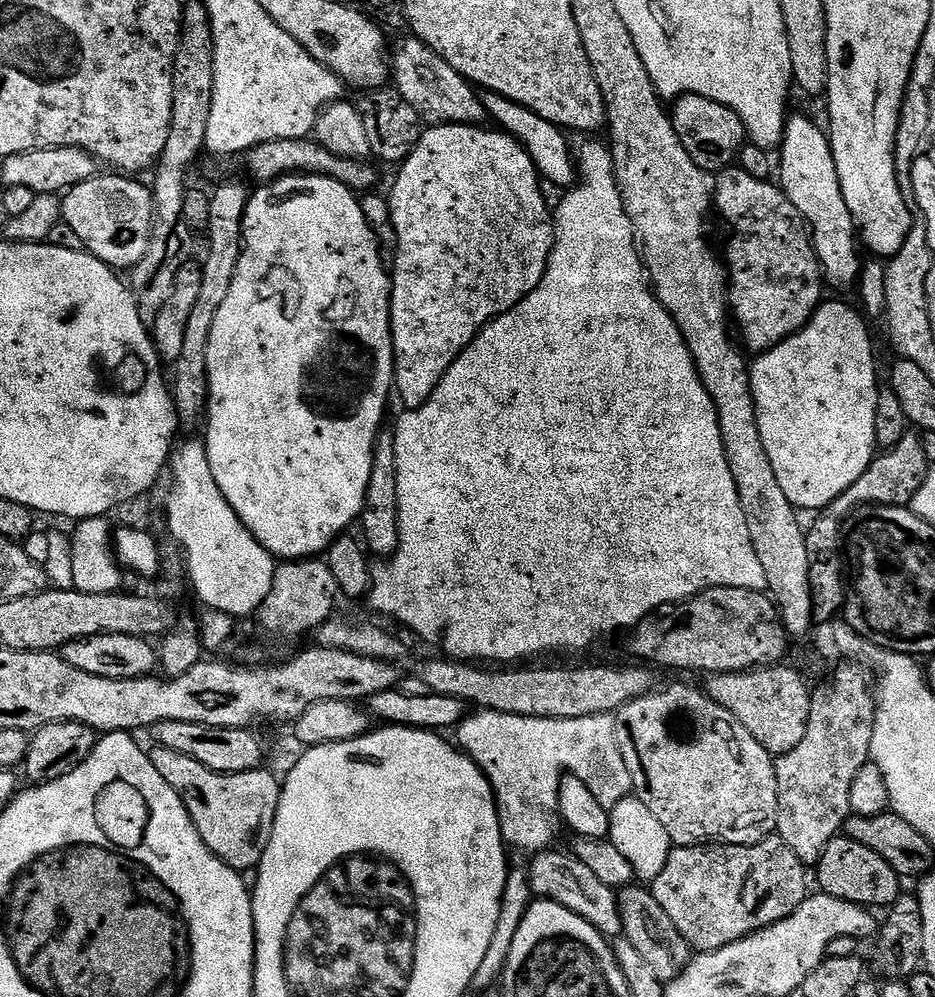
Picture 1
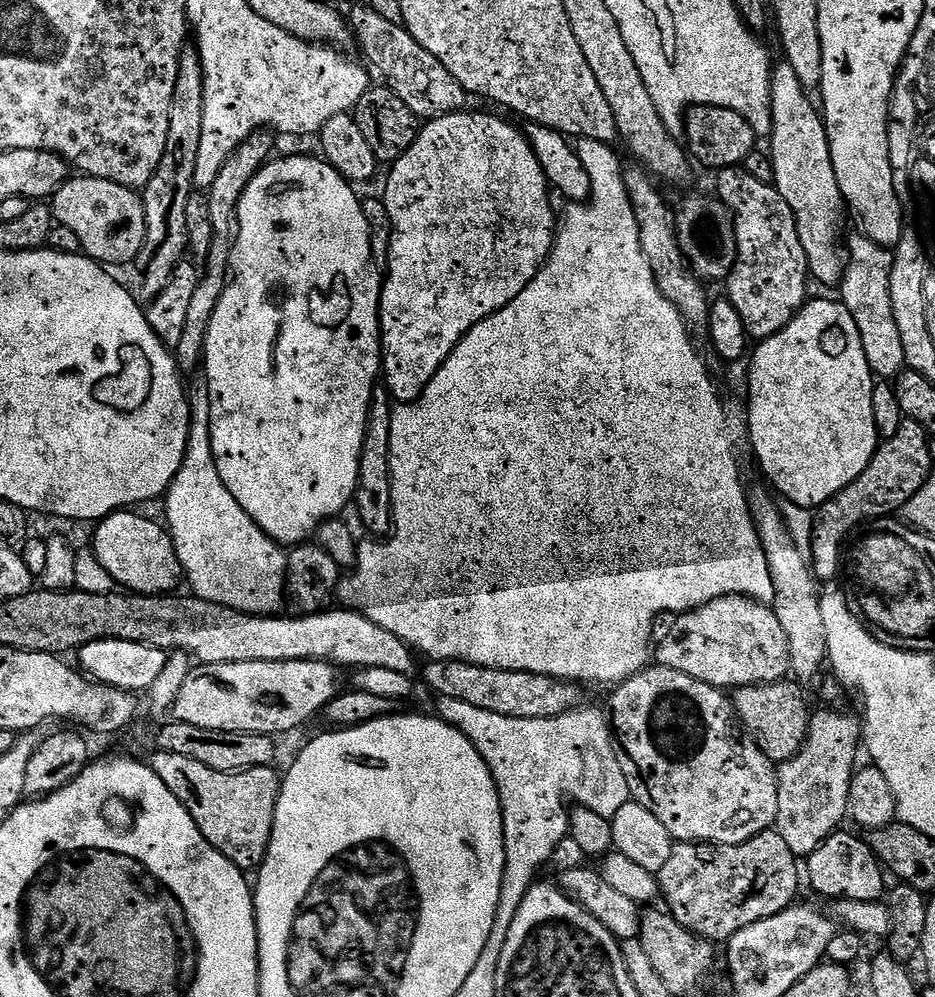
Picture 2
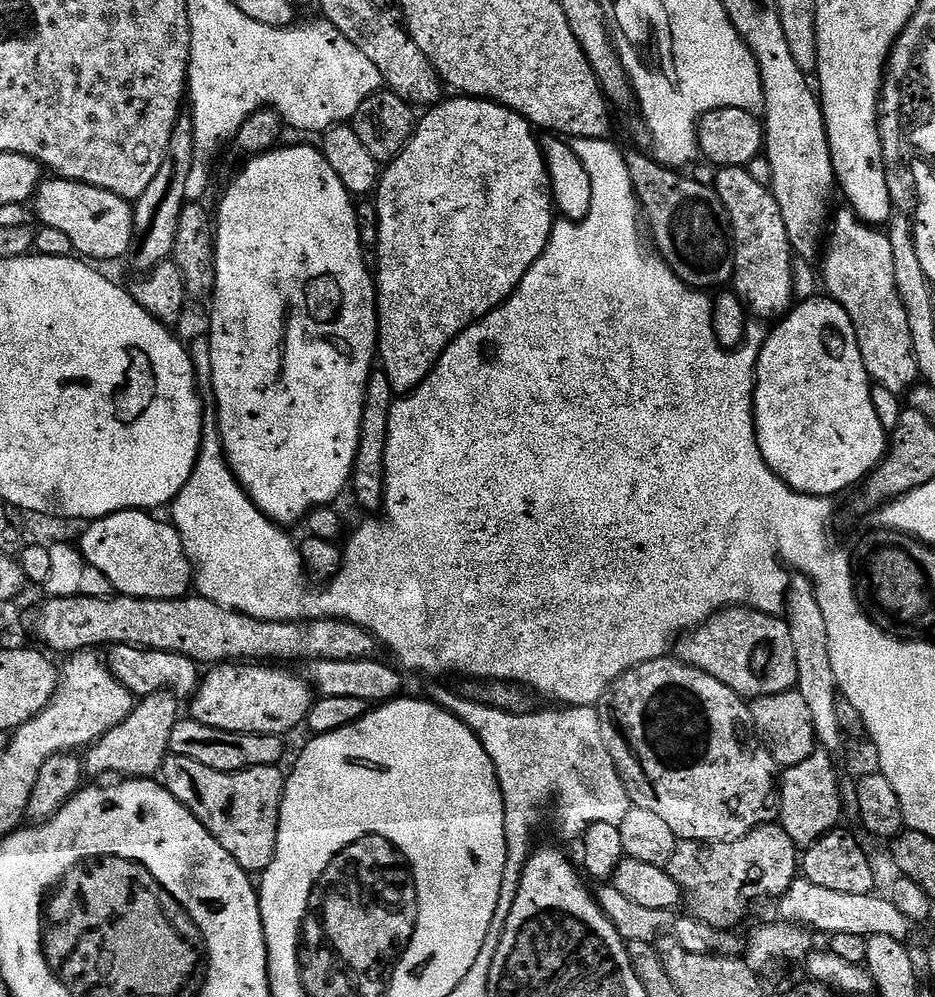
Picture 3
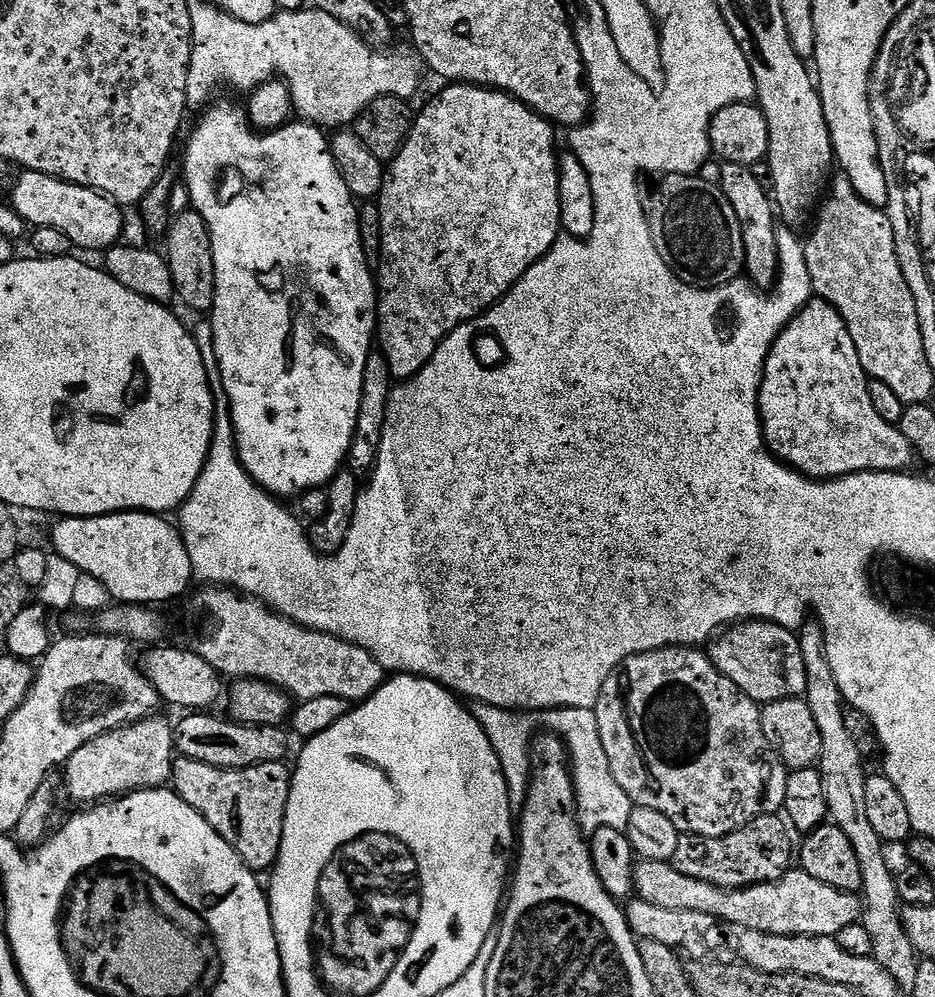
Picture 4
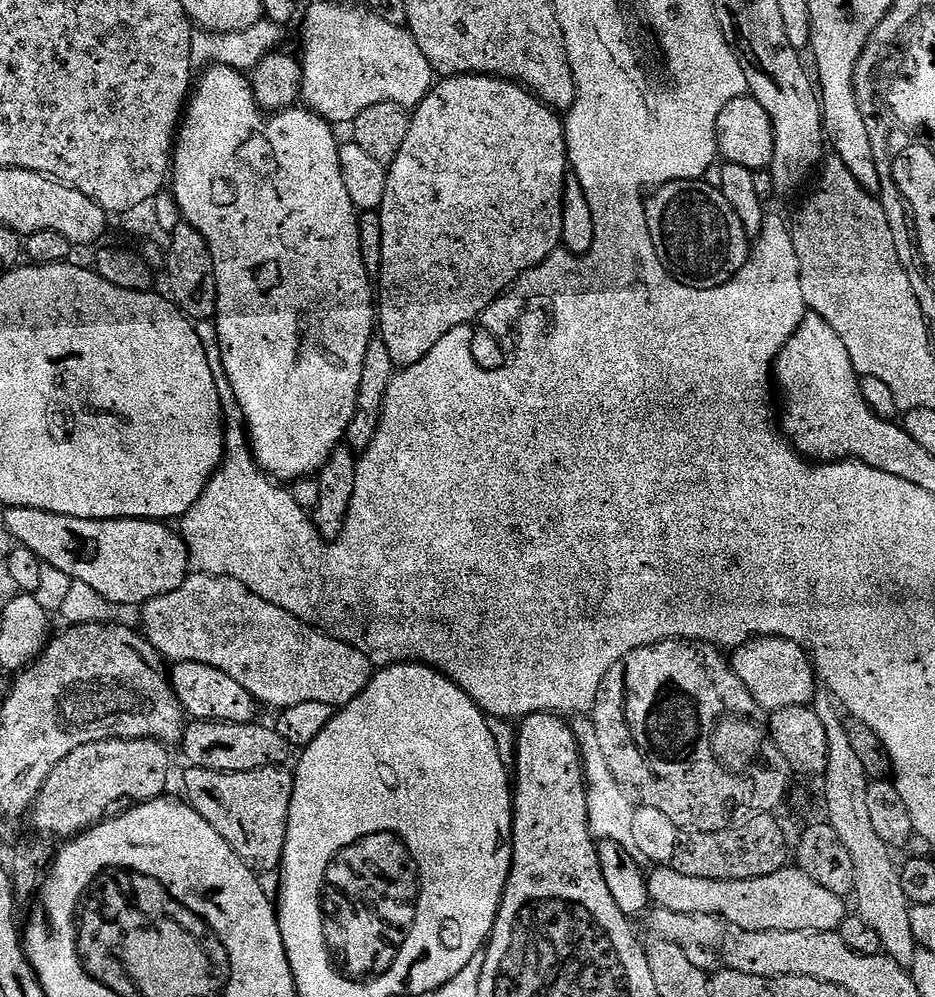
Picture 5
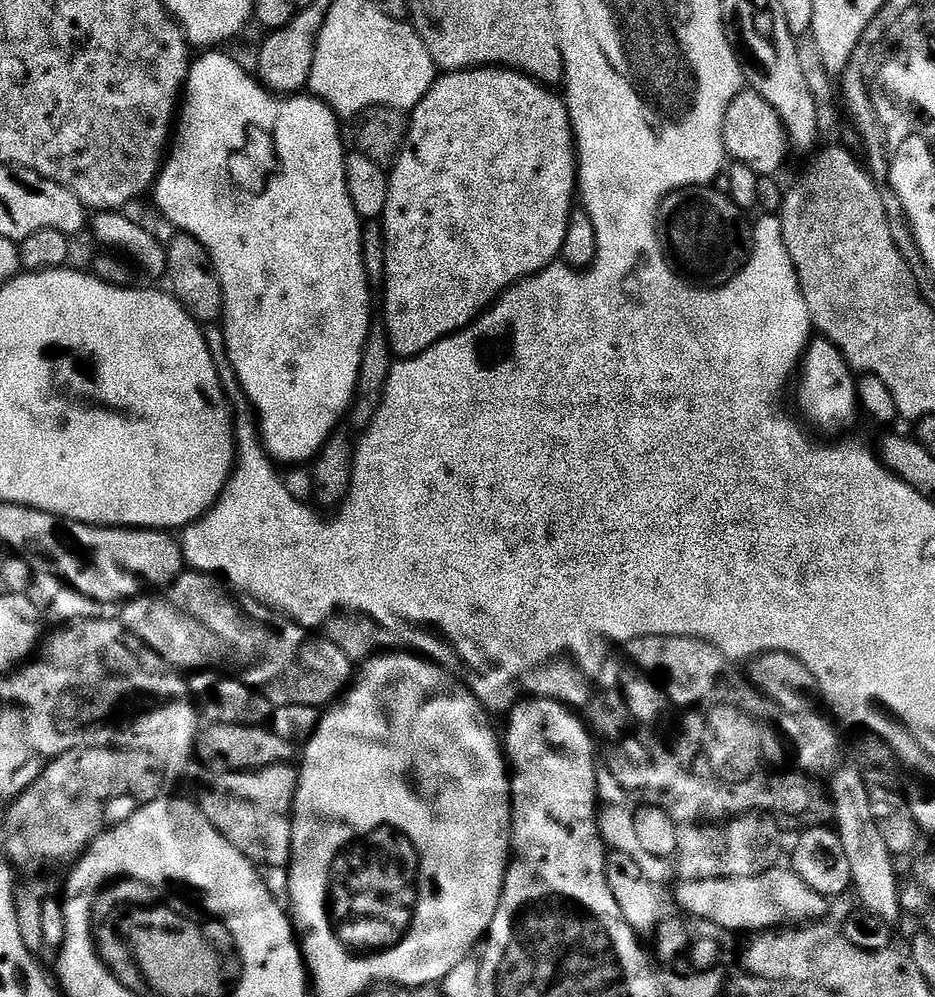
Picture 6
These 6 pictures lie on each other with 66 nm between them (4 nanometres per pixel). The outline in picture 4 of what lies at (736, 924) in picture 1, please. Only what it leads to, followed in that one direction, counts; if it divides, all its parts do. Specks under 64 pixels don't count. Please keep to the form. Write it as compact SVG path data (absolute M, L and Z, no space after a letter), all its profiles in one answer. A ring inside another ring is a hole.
M761 814L755 820L751 820L746 826L734 830L725 836L693 836L691 834L681 835L678 842L678 850L674 850L671 863L676 865L682 874L690 878L707 880L710 884L715 884L717 888L725 890L735 890L738 888L748 888L751 884L771 884L773 880L781 880L784 873L789 871L794 864L794 844L788 837L790 828L779 815Z

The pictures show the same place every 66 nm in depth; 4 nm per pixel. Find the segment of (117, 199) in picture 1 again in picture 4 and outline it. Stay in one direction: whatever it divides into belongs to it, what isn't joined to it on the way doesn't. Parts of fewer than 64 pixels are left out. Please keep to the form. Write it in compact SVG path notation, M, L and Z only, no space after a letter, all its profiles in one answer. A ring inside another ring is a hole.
M24 174L20 184L16 185L12 190L10 203L12 209L30 226L43 226L50 230L62 230L62 234L66 234L66 238L73 240L74 244L78 247L99 248L103 250L114 248L118 243L116 232L120 232L124 228L124 216L120 213L123 211L118 207L115 200L109 200L102 192L93 192L92 189L86 186L68 184L64 180L59 180L53 176Z

